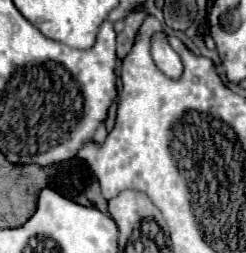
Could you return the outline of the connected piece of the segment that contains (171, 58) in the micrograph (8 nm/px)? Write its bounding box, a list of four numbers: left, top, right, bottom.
[152,33,184,79]

